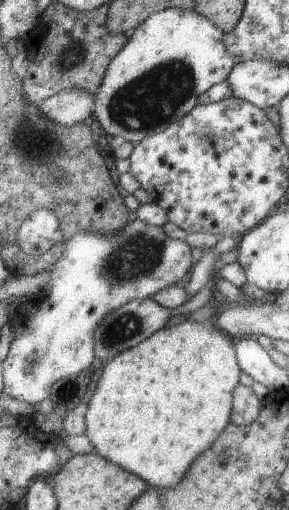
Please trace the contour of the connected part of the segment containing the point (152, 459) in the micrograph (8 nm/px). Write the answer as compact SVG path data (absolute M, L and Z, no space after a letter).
M184 320L175 326L166 329L162 328L142 343L119 353L115 358L109 360L103 367L104 373L102 373L100 385L96 387L96 393L93 394L94 397L89 401L85 414L85 419L87 420L86 434L90 437L96 453L114 463L118 463L118 465L122 465L124 469L128 469L132 473L138 473L142 479L150 481L152 485L176 487L186 477L186 471L190 471L192 463L223 434L231 422L231 412L233 411L232 407L235 398L234 392L238 384L240 384L240 373L243 372L235 344L236 339L230 339L230 334L224 333L220 328L217 328L213 320L206 323Z

